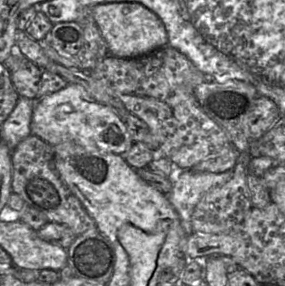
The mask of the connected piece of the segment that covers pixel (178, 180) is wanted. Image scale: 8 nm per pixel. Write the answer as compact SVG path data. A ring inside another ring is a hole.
M180 170L172 179L172 189L167 198L177 212L187 236L193 232L192 216L202 196L211 188L227 183L232 170L223 173L203 173Z

